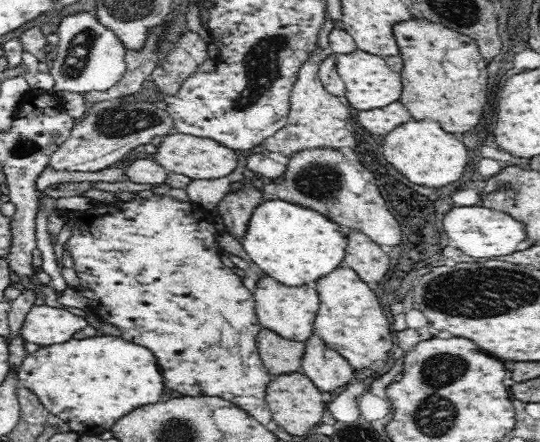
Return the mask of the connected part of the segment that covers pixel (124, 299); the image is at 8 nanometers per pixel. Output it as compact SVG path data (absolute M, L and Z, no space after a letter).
M167 194L163 196L151 196L147 200L135 196L129 202L113 202L113 204L95 204L91 208L87 208L85 212L67 212L67 226L73 226L71 238L65 244L65 250L71 254L73 262L75 262L75 272L80 280L79 290L83 296L88 299L89 311L99 316L102 321L107 321L119 328L121 338L127 339L128 342L139 343L140 346L149 347L149 350L156 354L157 362L161 362L160 372L164 376L165 386L176 390L179 394L185 396L218 396L236 404L245 412L255 417L261 424L266 425L272 419L272 412L266 403L266 386L272 381L273 376L267 371L262 362L260 352L258 351L257 334L262 326L258 322L255 311L254 294L251 293L242 280L242 277L231 268L225 266L221 261L221 256L217 252L217 230L215 230L215 218L218 214L213 212L205 212L205 208L193 201L181 202L175 200Z

